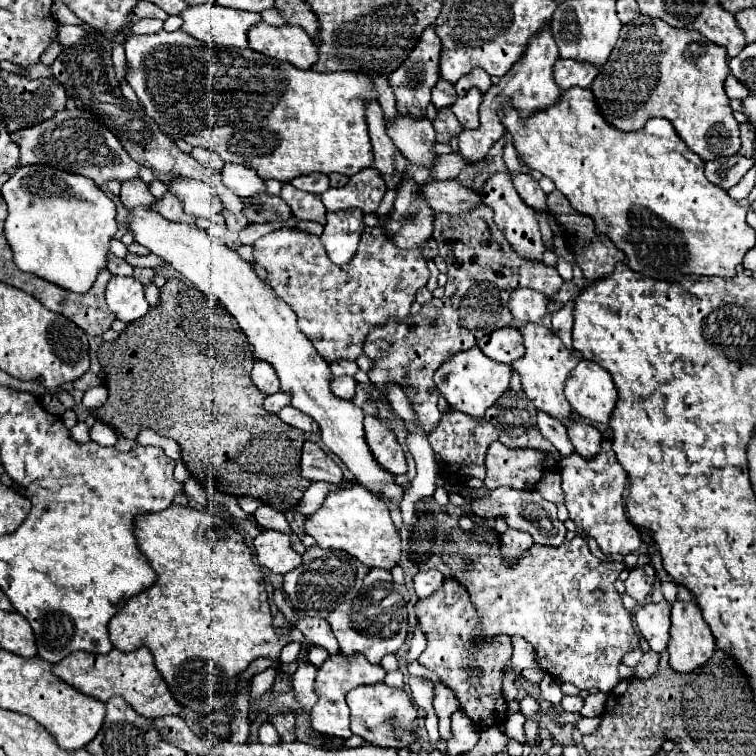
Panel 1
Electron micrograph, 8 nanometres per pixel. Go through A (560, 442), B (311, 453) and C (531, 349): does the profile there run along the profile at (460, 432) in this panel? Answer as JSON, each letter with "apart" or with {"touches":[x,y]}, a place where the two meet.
{"A":"apart","B":"apart","C":"apart"}

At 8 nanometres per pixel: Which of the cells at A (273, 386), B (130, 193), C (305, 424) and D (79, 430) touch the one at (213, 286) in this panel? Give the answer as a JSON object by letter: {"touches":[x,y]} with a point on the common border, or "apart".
{"A":{"touches":[272,368]},"B":{"touches":[141,205]},"C":{"touches":[308,416]},"D":"apart"}

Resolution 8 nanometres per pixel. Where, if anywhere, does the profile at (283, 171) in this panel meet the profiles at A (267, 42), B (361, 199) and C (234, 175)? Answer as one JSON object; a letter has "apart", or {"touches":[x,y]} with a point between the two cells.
{"A":{"touches":[277,59]},"B":{"touches":[361,170]},"C":{"touches":[249,167]}}

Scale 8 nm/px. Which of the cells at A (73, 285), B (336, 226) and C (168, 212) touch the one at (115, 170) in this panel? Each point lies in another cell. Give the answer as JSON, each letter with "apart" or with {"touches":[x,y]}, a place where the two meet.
{"A":{"touches":[62,170]},"B":"apart","C":"apart"}

